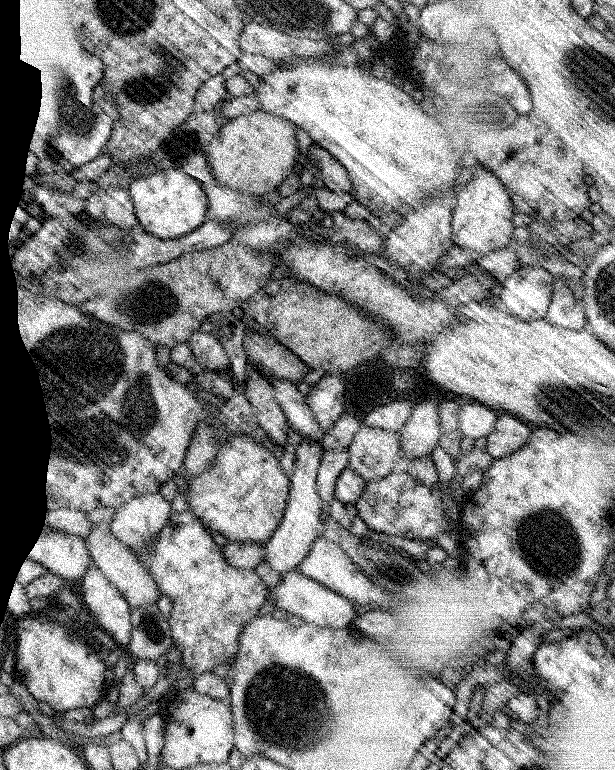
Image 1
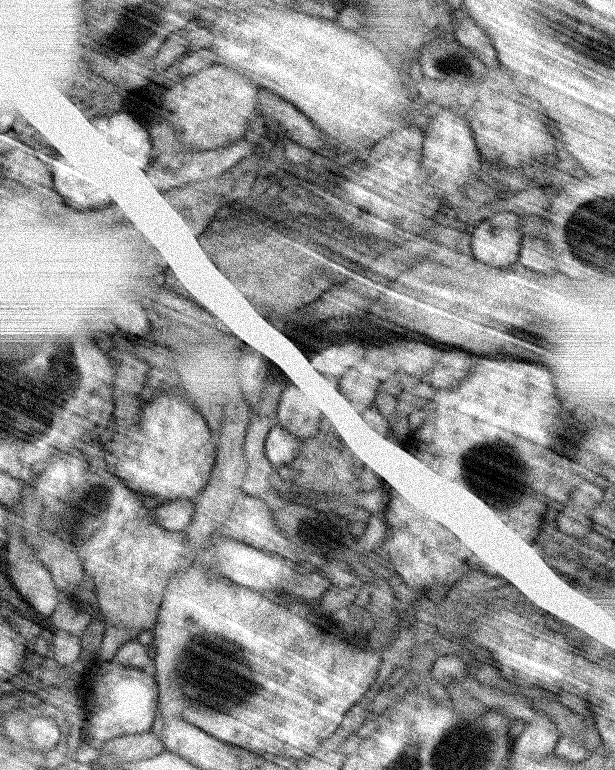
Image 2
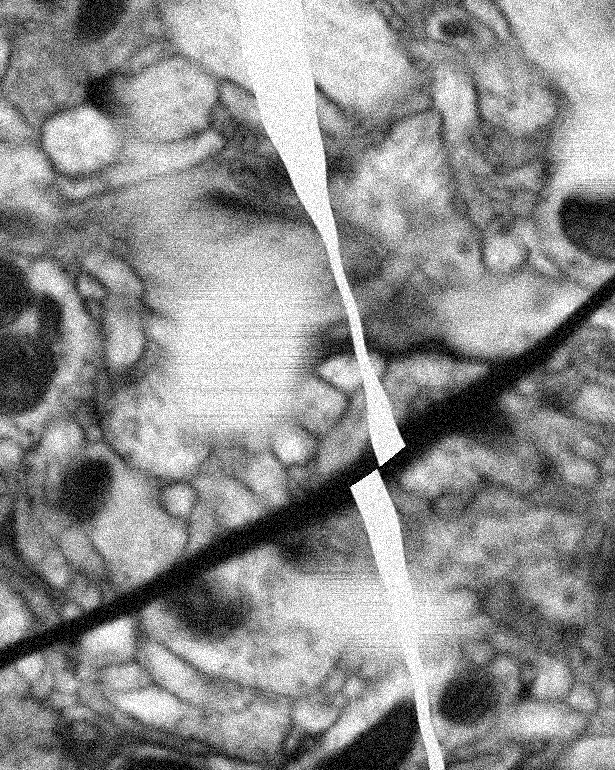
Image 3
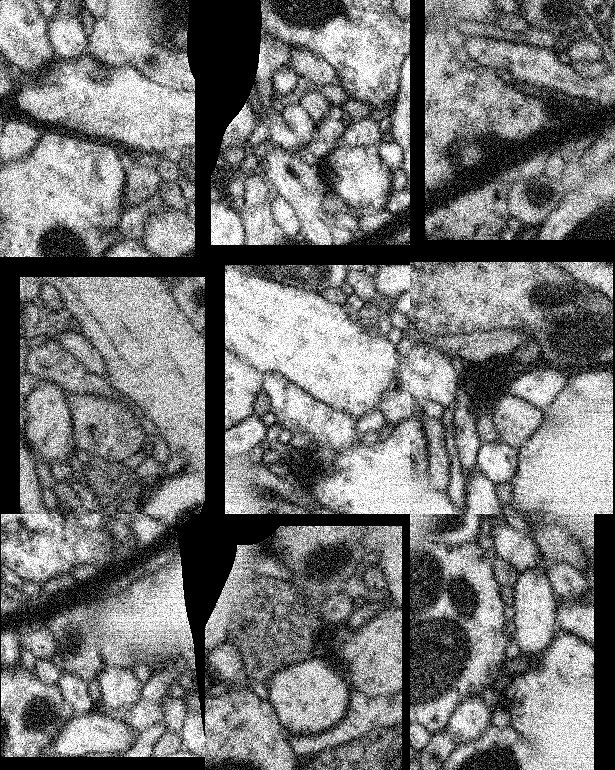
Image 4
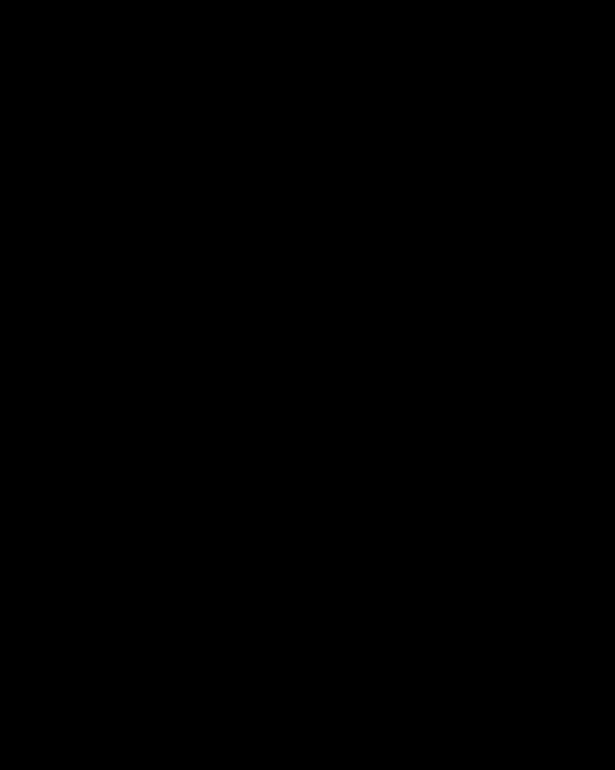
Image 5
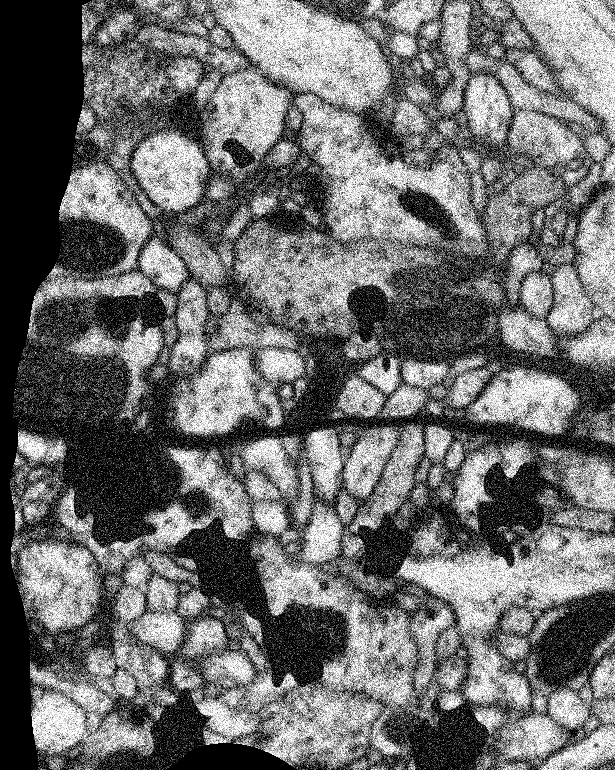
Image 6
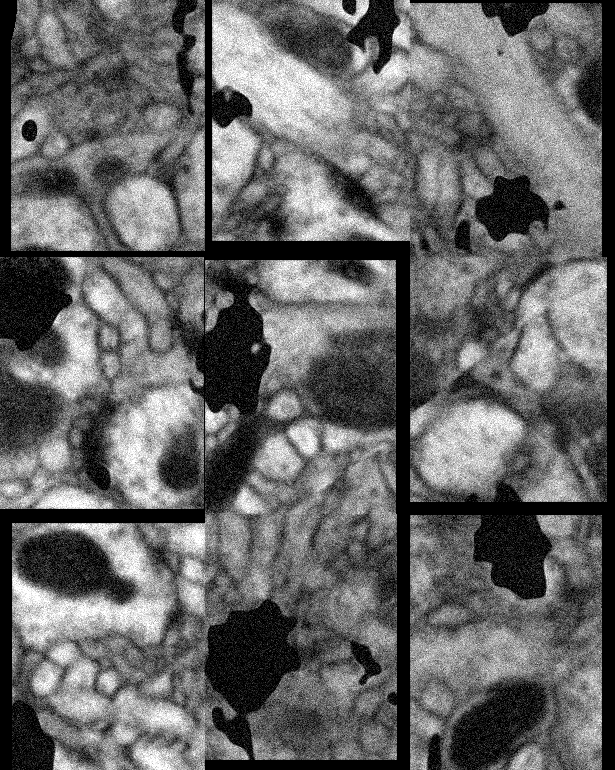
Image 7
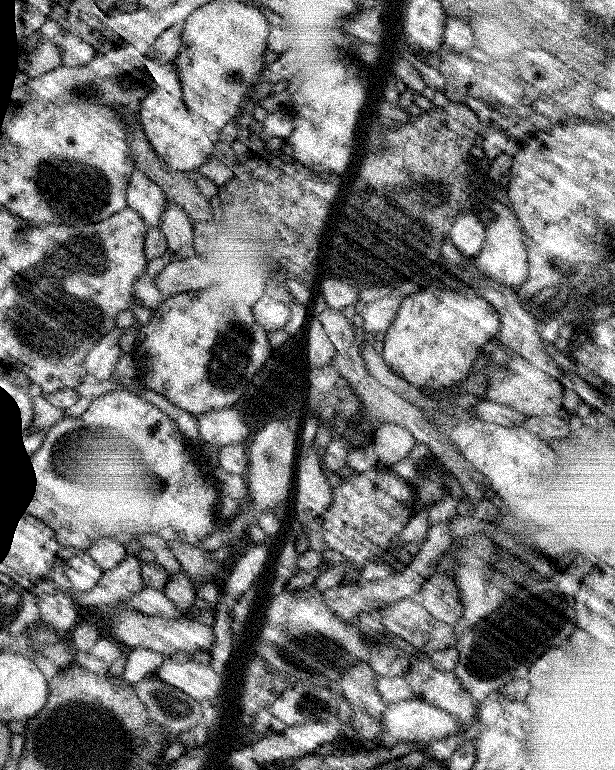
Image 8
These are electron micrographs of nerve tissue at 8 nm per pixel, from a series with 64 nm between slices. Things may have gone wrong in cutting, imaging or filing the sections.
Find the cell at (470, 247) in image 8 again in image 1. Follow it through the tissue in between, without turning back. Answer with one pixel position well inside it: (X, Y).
(526, 294)

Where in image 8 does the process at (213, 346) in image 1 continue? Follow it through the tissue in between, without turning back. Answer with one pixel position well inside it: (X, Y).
(144, 195)

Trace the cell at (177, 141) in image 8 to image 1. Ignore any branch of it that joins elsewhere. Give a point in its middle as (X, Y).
(170, 204)

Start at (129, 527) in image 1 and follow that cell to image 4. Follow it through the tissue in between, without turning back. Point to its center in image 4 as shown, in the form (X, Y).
(470, 720)

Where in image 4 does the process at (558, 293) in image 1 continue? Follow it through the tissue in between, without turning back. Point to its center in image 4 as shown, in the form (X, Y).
(103, 48)

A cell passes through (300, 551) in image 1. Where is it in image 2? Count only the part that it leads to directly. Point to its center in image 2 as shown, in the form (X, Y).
(257, 674)

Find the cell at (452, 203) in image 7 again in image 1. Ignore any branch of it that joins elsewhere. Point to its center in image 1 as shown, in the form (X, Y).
(482, 222)

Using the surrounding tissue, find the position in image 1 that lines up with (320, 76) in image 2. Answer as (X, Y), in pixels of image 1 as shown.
(355, 125)

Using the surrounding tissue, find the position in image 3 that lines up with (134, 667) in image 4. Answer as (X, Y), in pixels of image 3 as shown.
(569, 651)

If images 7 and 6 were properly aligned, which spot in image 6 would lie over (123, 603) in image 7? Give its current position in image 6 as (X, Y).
(196, 520)

